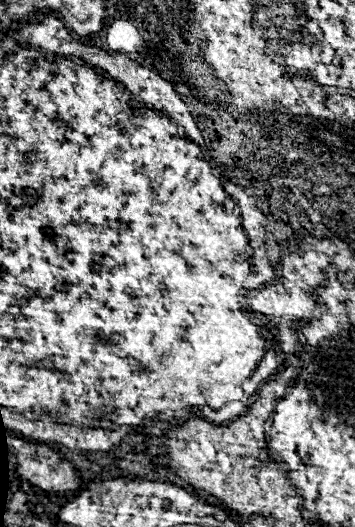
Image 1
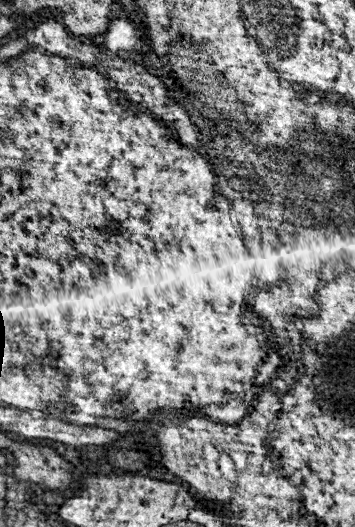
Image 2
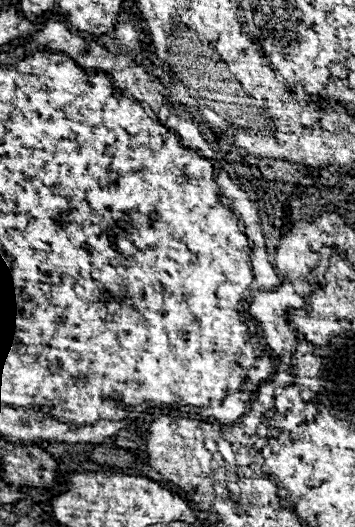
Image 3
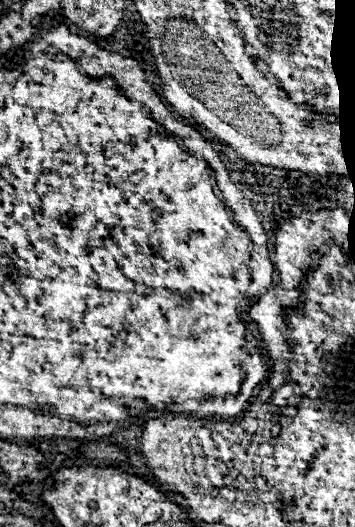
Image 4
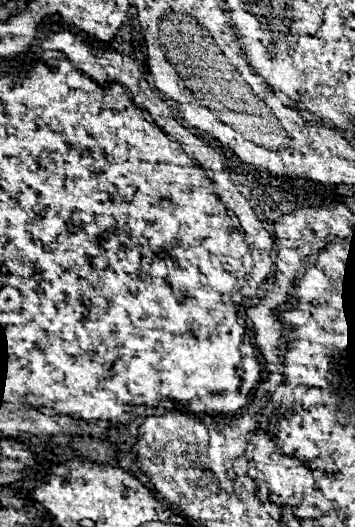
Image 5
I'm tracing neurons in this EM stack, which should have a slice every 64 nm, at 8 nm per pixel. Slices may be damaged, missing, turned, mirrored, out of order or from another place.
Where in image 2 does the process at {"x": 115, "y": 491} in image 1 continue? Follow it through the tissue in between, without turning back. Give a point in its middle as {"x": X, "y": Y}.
{"x": 129, "y": 510}

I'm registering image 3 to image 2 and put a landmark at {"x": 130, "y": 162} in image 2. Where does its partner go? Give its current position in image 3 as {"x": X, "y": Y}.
{"x": 134, "y": 161}

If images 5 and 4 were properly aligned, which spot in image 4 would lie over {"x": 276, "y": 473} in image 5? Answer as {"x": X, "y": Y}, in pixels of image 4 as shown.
{"x": 276, "y": 473}

